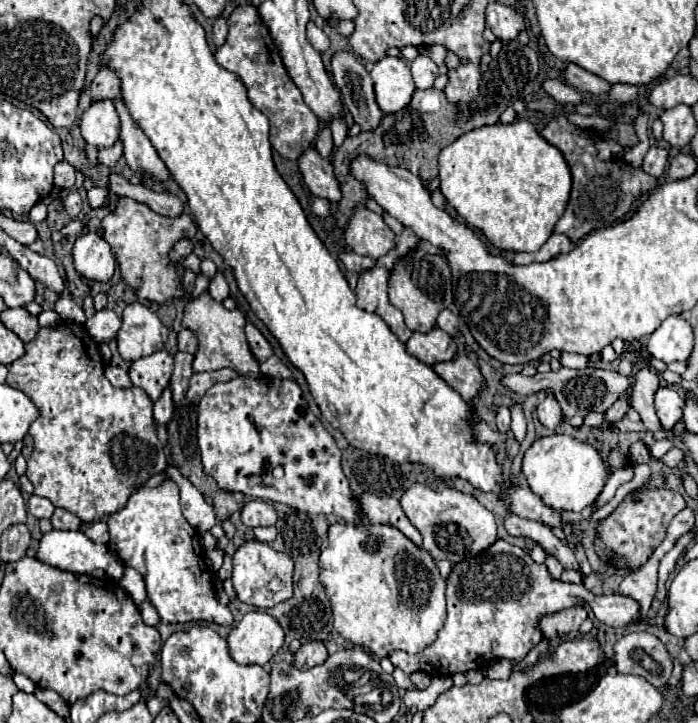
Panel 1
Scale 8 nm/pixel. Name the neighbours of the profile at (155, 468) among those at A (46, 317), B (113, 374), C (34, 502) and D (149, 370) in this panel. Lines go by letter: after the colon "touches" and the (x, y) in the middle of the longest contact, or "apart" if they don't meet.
A: touches (51, 327)
B: touches (110, 381)
C: touches (46, 498)
D: touches (144, 392)

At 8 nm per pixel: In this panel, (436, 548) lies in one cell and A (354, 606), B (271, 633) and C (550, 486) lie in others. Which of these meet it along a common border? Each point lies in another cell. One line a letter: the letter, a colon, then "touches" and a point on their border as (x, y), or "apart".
A: touches (430, 553)
B: apart
C: apart

